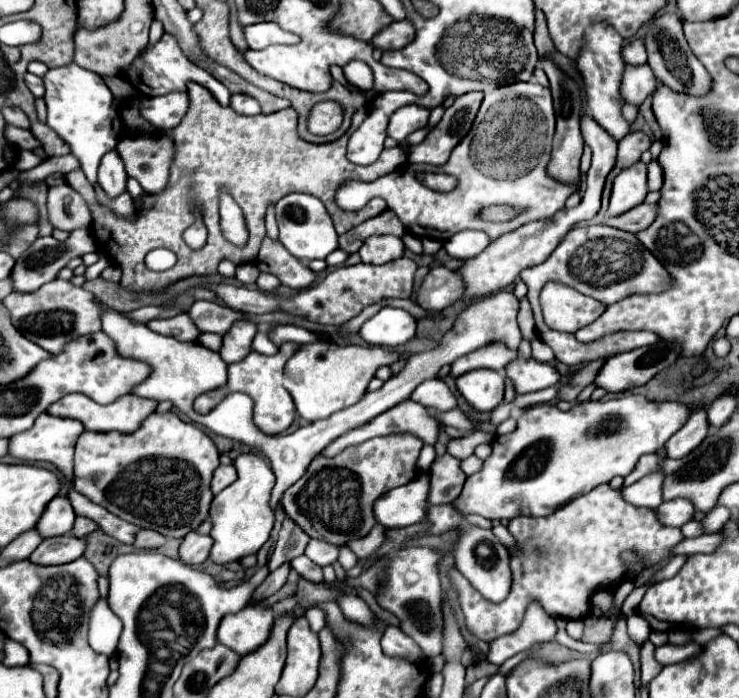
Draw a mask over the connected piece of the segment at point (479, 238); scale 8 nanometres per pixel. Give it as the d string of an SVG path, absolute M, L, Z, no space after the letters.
M459 231L449 241L445 241L443 247L451 257L467 259L479 255L489 243L489 237L485 237L485 233L481 231Z

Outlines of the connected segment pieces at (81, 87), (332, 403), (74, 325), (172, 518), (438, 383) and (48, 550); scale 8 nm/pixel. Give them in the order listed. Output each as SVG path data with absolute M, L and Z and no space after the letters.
M77 63L49 69L43 77L45 83L45 105L47 105L47 125L57 131L57 135L71 147L71 153L79 159L83 173L89 183L97 183L97 165L105 151L113 149L121 139L123 127L117 111L111 107L113 95L105 81L93 73L85 71Z
M309 343L301 345L301 349L287 361L285 365L285 379L283 387L291 393L293 401L297 403L297 413L307 421L313 423L317 419L327 419L333 413L351 407L357 403L375 377L379 365L391 365L397 361L397 353L373 347L359 347L359 345L337 345L337 343Z
M63 279L49 281L49 285L43 285L37 293L9 293L3 305L9 309L15 329L51 355L61 353L63 347L77 337L101 331L101 301L83 287L75 287Z
M167 411L163 415L159 413L153 413L145 419L145 423L141 425L141 429L137 429L135 433L89 433L89 431L83 431L81 437L77 439L77 445L75 445L75 481L77 481L77 491L81 495L85 495L87 499L91 499L93 503L105 507L109 513L117 515L119 519L123 521L129 521L141 529L153 529L165 537L185 537L187 533L195 531L207 517L209 517L209 505L213 501L213 493L211 493L211 477L213 477L213 471L219 467L219 451L215 447L215 443L201 431L197 429L195 425L191 423L185 423L181 421L173 411Z
M427 379L417 389L411 393L411 399L425 405L425 407L435 407L441 411L457 407L455 397L451 395L449 387L441 379Z
M61 535L61 537L43 539L41 545L31 553L29 561L35 565L65 565L81 557L83 551L85 551L83 539Z

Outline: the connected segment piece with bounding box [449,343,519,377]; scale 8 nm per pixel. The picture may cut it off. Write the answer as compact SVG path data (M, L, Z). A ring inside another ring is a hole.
M493 343L493 345L487 345L485 349L477 349L469 355L459 357L457 361L453 361L449 373L451 373L451 377L461 377L461 375L475 371L475 369L503 371L513 359L517 359L517 355L519 355L517 351L511 351L505 345Z

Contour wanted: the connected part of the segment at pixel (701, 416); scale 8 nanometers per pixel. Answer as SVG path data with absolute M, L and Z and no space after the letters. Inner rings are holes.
M701 409L701 413L693 413L693 417L689 417L689 421L665 443L667 457L669 459L685 457L697 445L701 445L707 431L709 431L709 423L705 417L705 409Z

